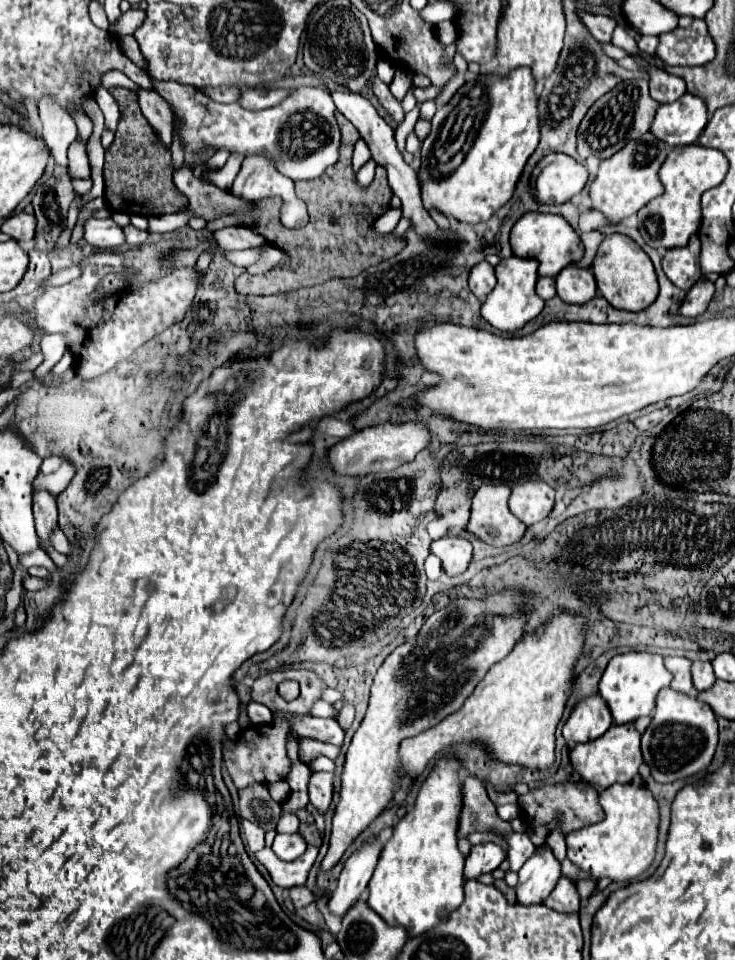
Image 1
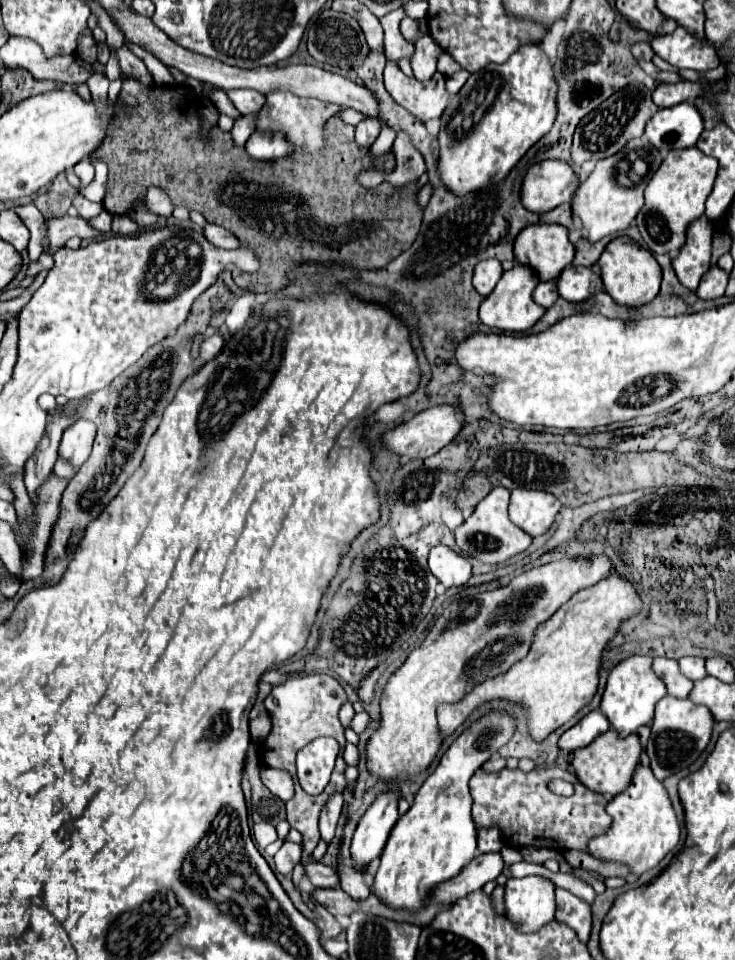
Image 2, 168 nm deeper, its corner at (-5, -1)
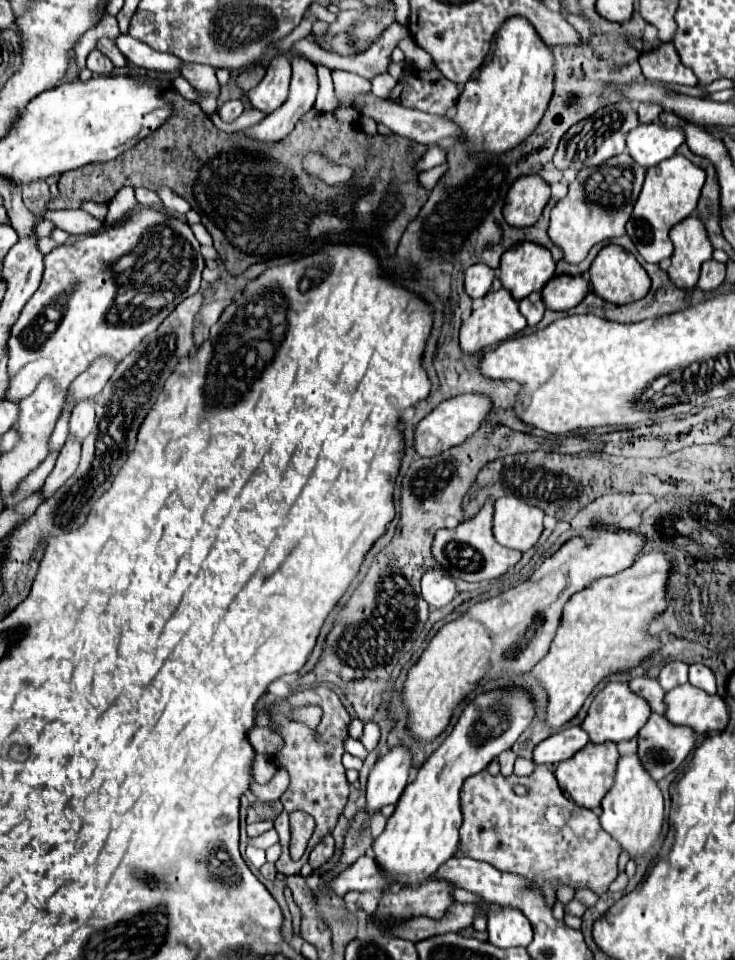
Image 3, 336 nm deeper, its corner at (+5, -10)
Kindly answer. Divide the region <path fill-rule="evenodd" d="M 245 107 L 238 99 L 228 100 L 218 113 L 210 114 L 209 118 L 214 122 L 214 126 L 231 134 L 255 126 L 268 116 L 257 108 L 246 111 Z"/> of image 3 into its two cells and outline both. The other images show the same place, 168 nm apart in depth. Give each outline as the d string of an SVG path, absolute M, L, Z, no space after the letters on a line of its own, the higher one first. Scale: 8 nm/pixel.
M228 100L218 111L218 116L222 122L231 123L237 120L238 116L245 112L245 107L240 100Z
M253 107L251 110L245 110L242 115L238 116L237 120L231 123L222 122L222 120L220 120L220 116L218 116L218 113L216 112L210 114L209 118L212 120L212 122L214 122L214 126L231 134L233 132L242 132L244 129L255 126L255 124L258 124L267 116L268 115L265 112L263 113L257 108Z

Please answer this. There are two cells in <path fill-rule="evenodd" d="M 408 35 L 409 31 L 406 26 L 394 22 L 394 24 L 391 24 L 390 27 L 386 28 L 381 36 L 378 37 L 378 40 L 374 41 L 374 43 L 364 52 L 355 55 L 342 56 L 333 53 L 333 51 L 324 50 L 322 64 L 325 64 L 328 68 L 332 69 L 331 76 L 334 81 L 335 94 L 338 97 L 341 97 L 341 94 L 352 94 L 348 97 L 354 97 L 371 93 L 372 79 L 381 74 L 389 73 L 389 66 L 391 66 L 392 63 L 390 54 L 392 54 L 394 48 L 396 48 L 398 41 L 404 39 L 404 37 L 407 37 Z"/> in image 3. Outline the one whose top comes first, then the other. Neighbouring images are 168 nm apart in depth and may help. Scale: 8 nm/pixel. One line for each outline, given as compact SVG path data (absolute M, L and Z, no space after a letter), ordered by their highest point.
M394 22L364 52L342 56L333 51L324 50L322 64L330 69L353 72L372 81L376 76L389 73L389 66L392 63L390 54L396 48L398 41L408 35L409 31L406 26Z
M332 69L331 73L334 91L338 97L341 97L341 94L352 94L348 97L354 97L371 93L371 81L363 76L339 69Z

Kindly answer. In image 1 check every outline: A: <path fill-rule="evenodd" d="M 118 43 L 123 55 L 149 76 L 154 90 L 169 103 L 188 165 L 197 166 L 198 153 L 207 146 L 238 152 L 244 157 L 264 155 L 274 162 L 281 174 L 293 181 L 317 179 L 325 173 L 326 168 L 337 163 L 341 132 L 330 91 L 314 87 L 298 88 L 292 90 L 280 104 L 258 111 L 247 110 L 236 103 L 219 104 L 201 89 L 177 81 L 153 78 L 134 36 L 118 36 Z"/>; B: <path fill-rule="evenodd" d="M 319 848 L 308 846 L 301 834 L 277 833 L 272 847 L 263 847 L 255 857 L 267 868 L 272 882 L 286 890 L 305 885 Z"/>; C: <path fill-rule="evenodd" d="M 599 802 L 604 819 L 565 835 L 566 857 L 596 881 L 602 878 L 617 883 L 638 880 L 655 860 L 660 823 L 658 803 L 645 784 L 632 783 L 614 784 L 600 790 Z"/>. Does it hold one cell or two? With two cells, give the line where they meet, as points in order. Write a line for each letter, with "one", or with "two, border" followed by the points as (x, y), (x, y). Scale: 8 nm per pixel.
A: one
B: two, border (272, 847), (271, 849), (281, 859), (286, 861), (295, 859), (308, 847)
C: one

